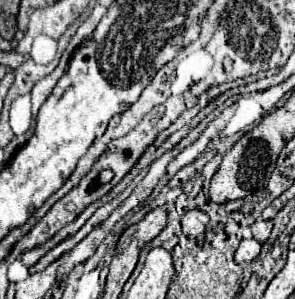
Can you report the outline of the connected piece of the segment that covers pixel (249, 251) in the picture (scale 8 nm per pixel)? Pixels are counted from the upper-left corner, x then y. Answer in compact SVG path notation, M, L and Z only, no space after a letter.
M255 239L241 241L239 249L235 251L235 263L247 265L247 263L251 263L253 259L257 259L259 253L261 253L261 243L259 243L259 241L255 241Z

